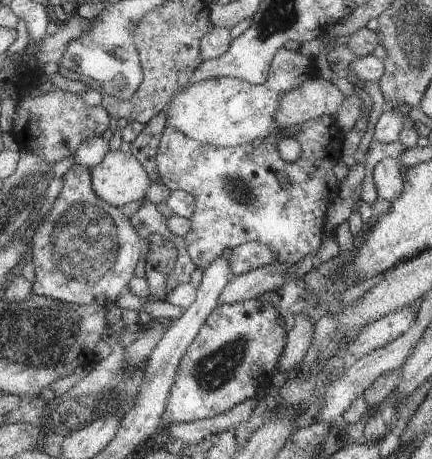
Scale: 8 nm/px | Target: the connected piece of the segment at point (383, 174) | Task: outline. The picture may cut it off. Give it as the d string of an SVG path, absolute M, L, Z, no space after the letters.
M392 157L381 159L373 170L373 178L379 198L385 198L392 203L402 195L405 169L398 159Z

